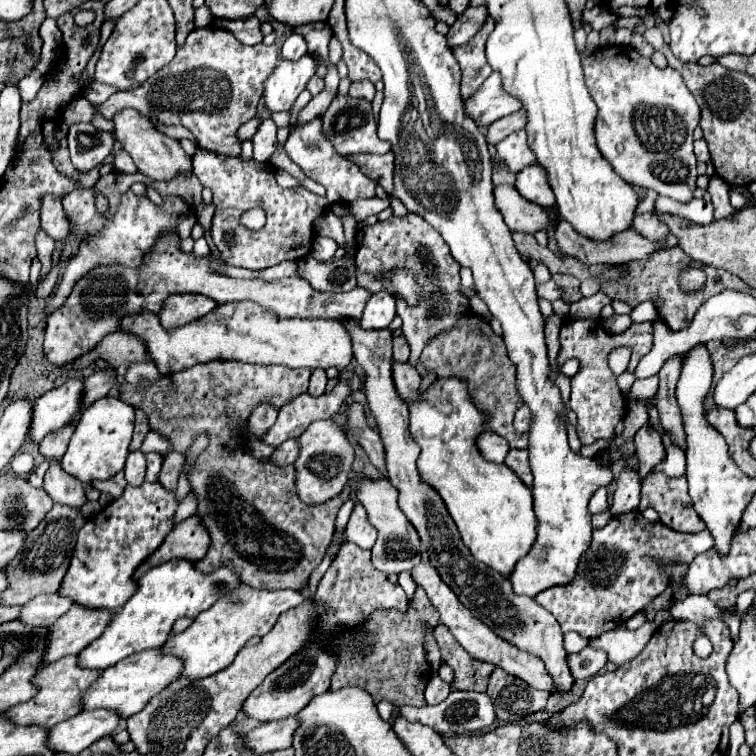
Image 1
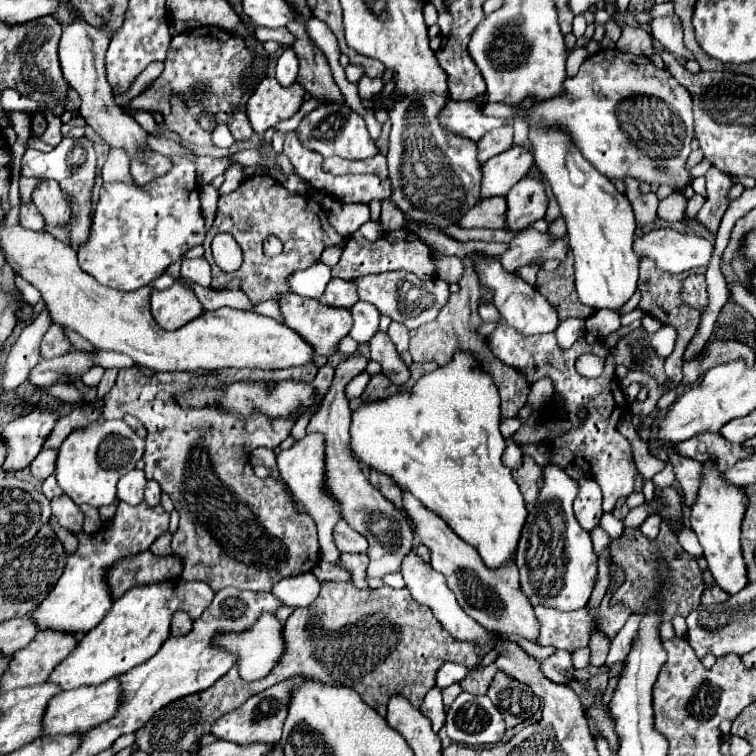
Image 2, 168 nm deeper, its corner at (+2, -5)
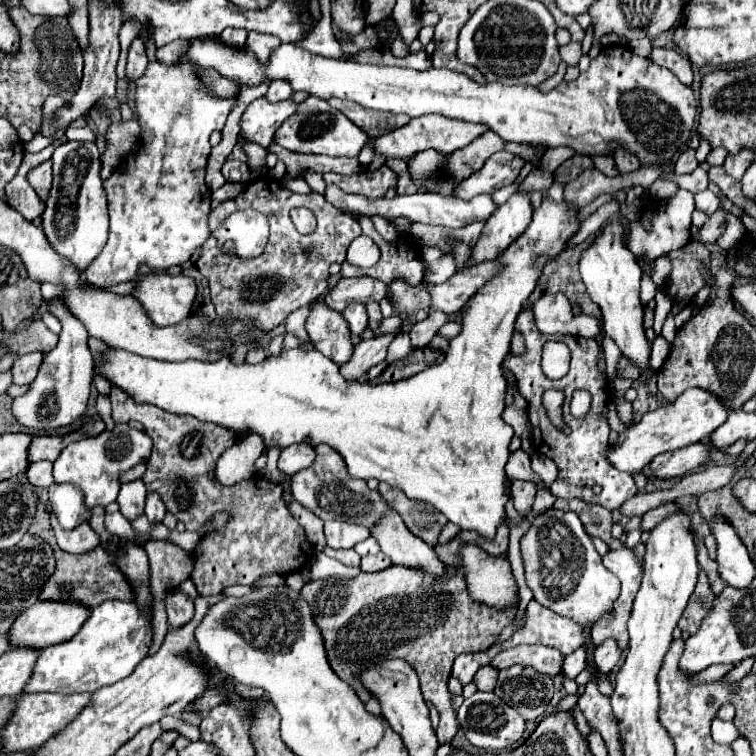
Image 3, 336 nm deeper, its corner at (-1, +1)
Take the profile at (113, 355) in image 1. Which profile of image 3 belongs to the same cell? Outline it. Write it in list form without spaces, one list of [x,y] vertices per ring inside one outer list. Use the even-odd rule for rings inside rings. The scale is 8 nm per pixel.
[[[27,353],[27,355],[21,355],[15,363],[13,363],[13,383],[15,385],[29,385],[35,377],[37,377],[37,371],[43,363],[43,353]]]

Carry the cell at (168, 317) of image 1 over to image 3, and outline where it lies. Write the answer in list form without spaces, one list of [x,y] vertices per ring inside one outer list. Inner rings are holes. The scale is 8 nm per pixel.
[[[145,275],[133,295],[143,303],[147,315],[155,325],[177,325],[189,317],[197,287],[191,277],[185,275]]]

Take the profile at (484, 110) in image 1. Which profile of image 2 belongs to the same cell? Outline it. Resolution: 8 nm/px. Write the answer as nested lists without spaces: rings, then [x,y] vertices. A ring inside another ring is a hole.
[[[476,97],[474,101],[448,101],[440,113],[440,125],[452,131],[454,135],[466,137],[470,141],[478,141],[488,131],[504,125],[506,121],[496,117],[486,117],[482,113],[484,97]]]

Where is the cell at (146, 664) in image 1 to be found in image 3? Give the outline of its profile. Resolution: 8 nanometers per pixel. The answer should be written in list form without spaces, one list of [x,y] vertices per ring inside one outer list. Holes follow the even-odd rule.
[[[21,693],[17,699],[17,709],[9,721],[9,725],[3,729],[3,753],[9,751],[27,751],[37,749],[45,739],[51,739],[65,727],[65,723],[71,723],[77,719],[77,713],[81,713],[81,707],[89,703],[91,693]]]

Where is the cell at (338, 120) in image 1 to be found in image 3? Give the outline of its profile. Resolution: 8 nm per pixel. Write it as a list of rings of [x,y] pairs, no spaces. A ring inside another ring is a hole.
[[[305,99],[297,111],[277,129],[277,143],[295,153],[321,153],[321,155],[343,155],[343,157],[357,157],[359,151],[367,145],[369,137],[361,131],[353,121],[349,121],[341,111],[333,109],[323,99]]]

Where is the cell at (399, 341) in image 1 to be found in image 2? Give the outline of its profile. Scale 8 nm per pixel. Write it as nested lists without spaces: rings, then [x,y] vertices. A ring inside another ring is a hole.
[[[390,323],[390,327],[388,327],[388,335],[390,335],[390,339],[392,339],[392,343],[396,345],[396,349],[398,351],[406,351],[408,349],[408,329],[404,327],[404,325],[398,325],[398,323]]]

